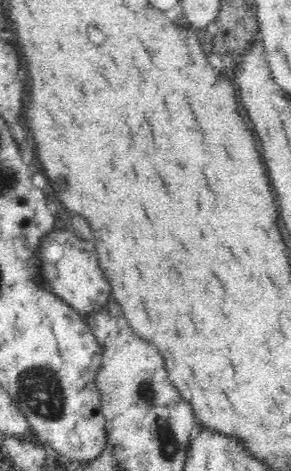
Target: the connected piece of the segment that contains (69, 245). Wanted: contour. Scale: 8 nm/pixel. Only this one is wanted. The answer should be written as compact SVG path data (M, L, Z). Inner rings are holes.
M71 230L48 231L41 239L37 258L41 262L41 280L45 290L49 290L83 316L99 311L111 297L111 285L101 271L95 243L83 241Z

